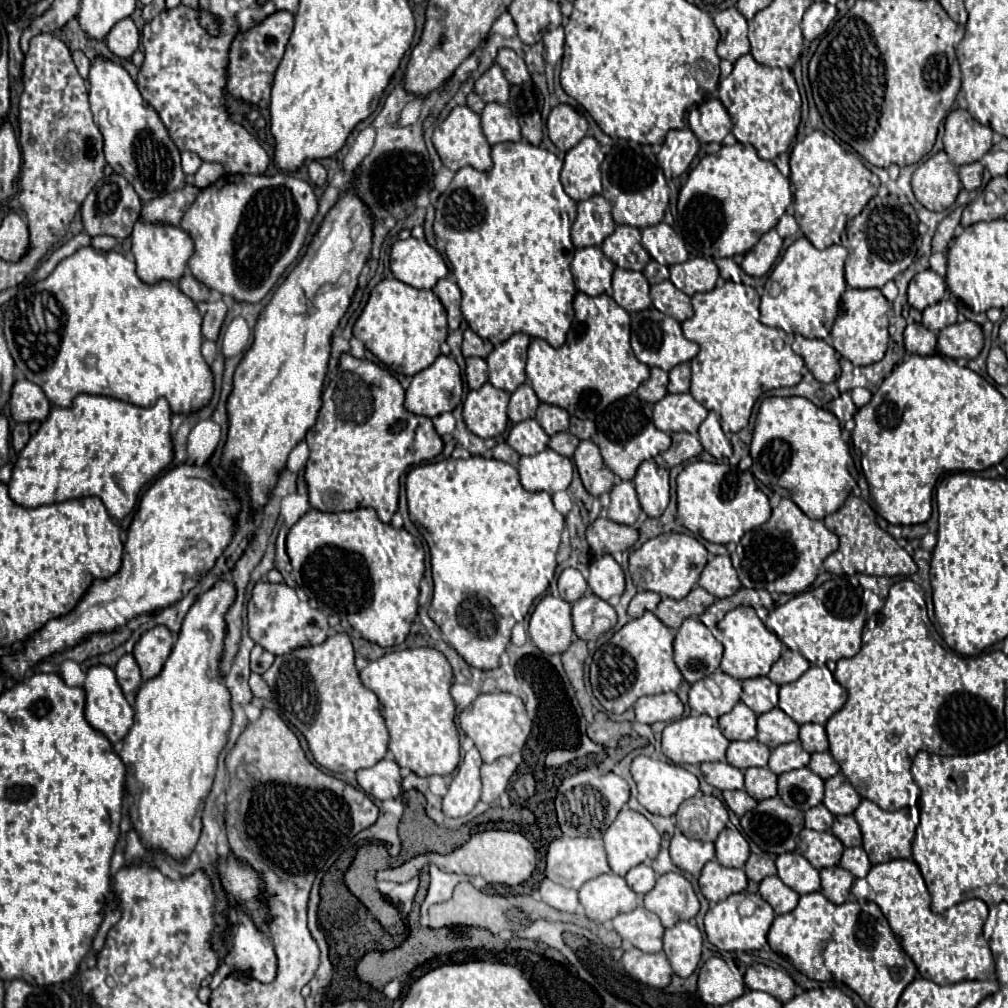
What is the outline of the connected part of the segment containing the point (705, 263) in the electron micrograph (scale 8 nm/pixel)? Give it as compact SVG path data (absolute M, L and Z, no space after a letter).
M691 258L683 264L669 266L669 272L671 272L669 280L687 296L713 290L719 278L719 268L715 266L715 262L705 258Z

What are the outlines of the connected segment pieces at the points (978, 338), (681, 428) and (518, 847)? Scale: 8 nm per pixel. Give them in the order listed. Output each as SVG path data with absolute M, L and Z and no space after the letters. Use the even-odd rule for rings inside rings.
M971 320L951 324L937 334L937 350L953 360L957 358L971 360L981 352L981 348L983 348L981 326Z
M667 394L655 404L653 422L663 432L689 432L697 434L701 422L707 418L705 406L701 406L691 394Z
M487 830L473 834L467 844L457 848L451 854L427 854L429 862L455 874L467 876L481 876L489 884L507 884L517 886L523 884L535 870L537 864L536 850L533 844L520 832L507 832L507 830Z

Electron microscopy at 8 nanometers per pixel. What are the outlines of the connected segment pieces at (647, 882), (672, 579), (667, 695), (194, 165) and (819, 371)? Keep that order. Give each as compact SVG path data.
M639 864L639 866L631 868L631 870L627 872L627 876L625 876L629 888L631 888L633 892L641 894L641 896L645 896L647 890L651 890L651 886L655 886L655 878L657 878L657 874L655 874L653 868L647 866L647 864Z
M677 532L659 534L657 538L647 540L641 548L631 552L629 574L637 588L681 600L695 588L695 584L707 564L707 556L709 556L709 552L705 550L705 546L699 544L693 536L677 534Z
M679 690L663 692L655 696L643 696L635 702L635 716L641 724L655 724L655 722L671 722L683 716L684 705L678 696Z
M181 152L181 162L183 162L183 172L191 178L197 172L197 168L201 166L203 160L193 152Z
M795 336L793 350L805 360L805 366L819 382L829 384L839 378L841 370L839 370L837 352L825 340L809 340L803 336Z

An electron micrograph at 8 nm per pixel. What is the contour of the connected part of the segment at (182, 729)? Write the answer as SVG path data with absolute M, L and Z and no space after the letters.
M219 580L213 588L203 592L185 616L179 638L173 646L159 676L143 682L135 698L135 724L123 738L123 750L119 752L127 768L127 802L131 826L139 834L145 848L159 848L175 860L185 860L193 852L201 834L201 816L205 798L211 792L217 758L227 744L227 732L231 726L229 690L219 676L219 660L223 654L225 638L225 612L233 604L235 588L231 582Z

